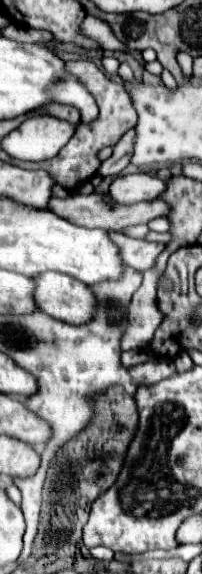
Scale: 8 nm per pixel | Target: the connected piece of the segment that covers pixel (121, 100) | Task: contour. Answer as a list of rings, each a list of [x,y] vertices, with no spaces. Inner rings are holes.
[[[68,61],[66,63],[66,69],[70,73],[74,73],[76,77],[80,77],[84,81],[84,85],[88,87],[88,91],[96,97],[98,101],[98,107],[100,107],[100,117],[96,121],[92,121],[90,125],[84,125],[79,120],[79,111],[73,107],[59,105],[51,103],[41,108],[43,111],[41,114],[53,115],[60,119],[71,121],[75,124],[76,130],[74,135],[70,137],[70,141],[60,149],[60,153],[52,159],[52,161],[42,161],[42,163],[18,163],[20,167],[30,167],[30,169],[48,169],[56,175],[56,181],[58,185],[62,185],[64,189],[72,191],[76,189],[76,185],[80,185],[80,181],[88,181],[96,169],[100,167],[100,161],[96,157],[96,153],[102,149],[102,147],[110,147],[110,145],[116,145],[120,141],[120,137],[132,129],[136,125],[136,111],[132,109],[132,103],[130,103],[130,97],[124,89],[122,83],[118,81],[110,81],[94,63],[90,61]],[[70,110],[70,115],[67,112]]]

